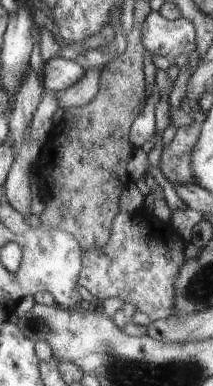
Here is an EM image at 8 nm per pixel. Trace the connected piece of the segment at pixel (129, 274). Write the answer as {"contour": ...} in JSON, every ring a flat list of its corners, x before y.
{"contour":[[141,207,136,212,121,211,114,221,111,241,101,249,84,252,84,266,80,273,80,284,98,301,117,298,123,303,130,303,136,310,145,313,151,321,166,319,175,315,175,278,179,276,185,264,186,242,173,228,157,219,147,208]]}

